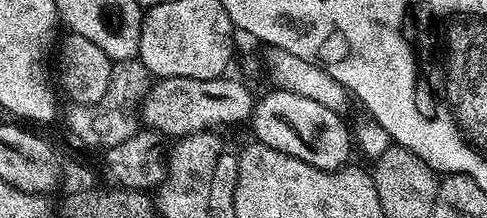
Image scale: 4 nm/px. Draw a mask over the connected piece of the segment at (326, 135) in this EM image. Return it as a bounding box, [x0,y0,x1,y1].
[251,89,351,171]

